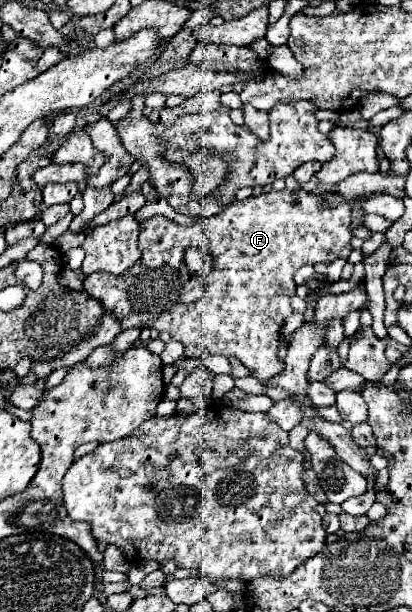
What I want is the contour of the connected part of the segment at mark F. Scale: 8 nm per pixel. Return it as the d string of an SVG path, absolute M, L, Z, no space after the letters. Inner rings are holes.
M281 190L281 192L263 192L259 196L251 196L243 202L233 202L225 212L217 214L217 216L211 216L207 220L201 220L201 222L195 222L195 224L189 224L189 226L181 226L165 216L153 216L145 222L141 222L141 232L139 232L139 252L141 252L141 260L135 262L127 272L115 276L115 274L89 274L85 280L83 280L83 286L85 290L89 292L91 298L99 300L103 304L103 308L107 312L115 312L115 316L119 316L119 324L123 324L123 330L129 330L129 328L155 328L159 332L169 332L173 336L173 340L179 340L183 346L185 346L185 356L195 356L195 358L209 358L209 356L215 356L215 354L221 354L221 356L235 356L241 360L243 366L247 366L255 378L259 378L259 382L267 382L269 378L273 378L275 374L279 374L283 370L283 364L277 360L277 348L279 348L279 338L281 338L281 328L285 324L285 320L293 314L293 308L291 308L291 296L295 294L295 288L297 284L293 282L293 276L295 272L305 266L305 264L331 264L335 258L347 258L349 252L351 252L351 246L349 246L349 240L351 240L351 206L349 202L345 200L343 202L343 196L335 196L335 192L325 192L325 194L311 194L311 192L305 192L305 190L297 190L297 192L289 192L289 190ZM191 246L197 246L197 248L203 248L203 250L209 250L213 254L213 258L219 258L219 268L211 272L211 276L199 276L195 272L189 270L189 266L185 264L183 260L183 252Z

